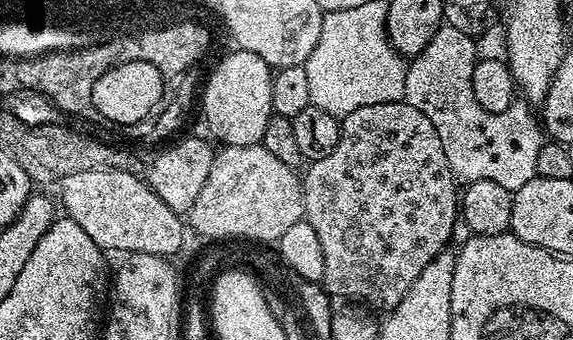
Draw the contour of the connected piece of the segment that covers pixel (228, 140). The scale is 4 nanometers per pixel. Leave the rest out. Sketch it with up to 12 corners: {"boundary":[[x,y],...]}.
{"boundary":[[231,49],[207,74],[202,118],[219,144],[256,147],[272,68]]}

